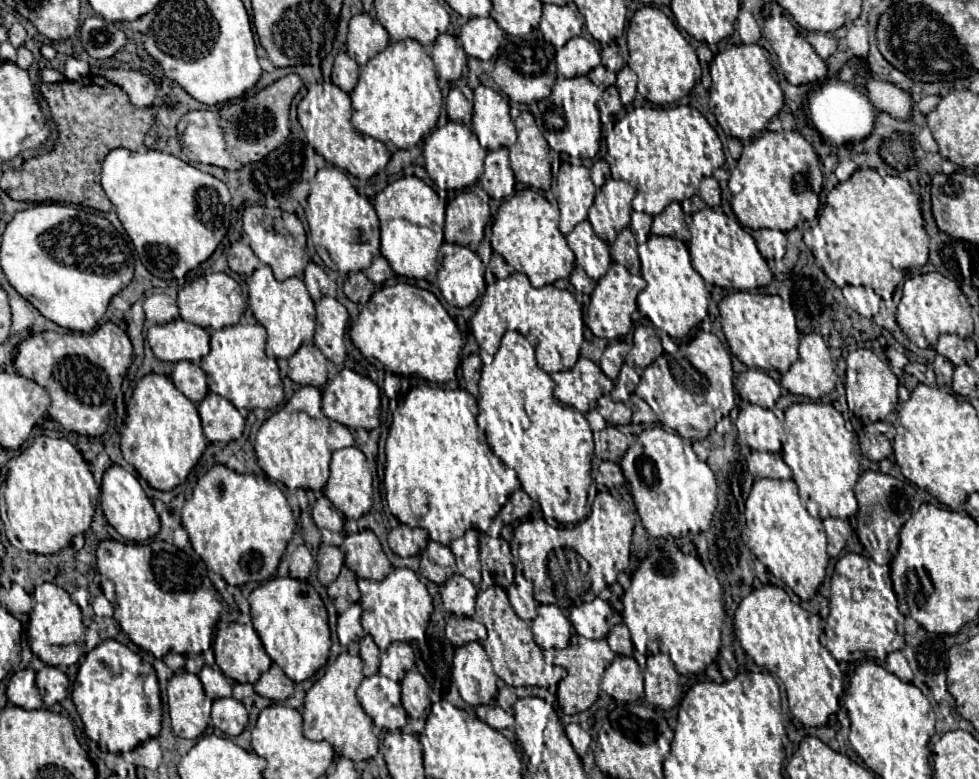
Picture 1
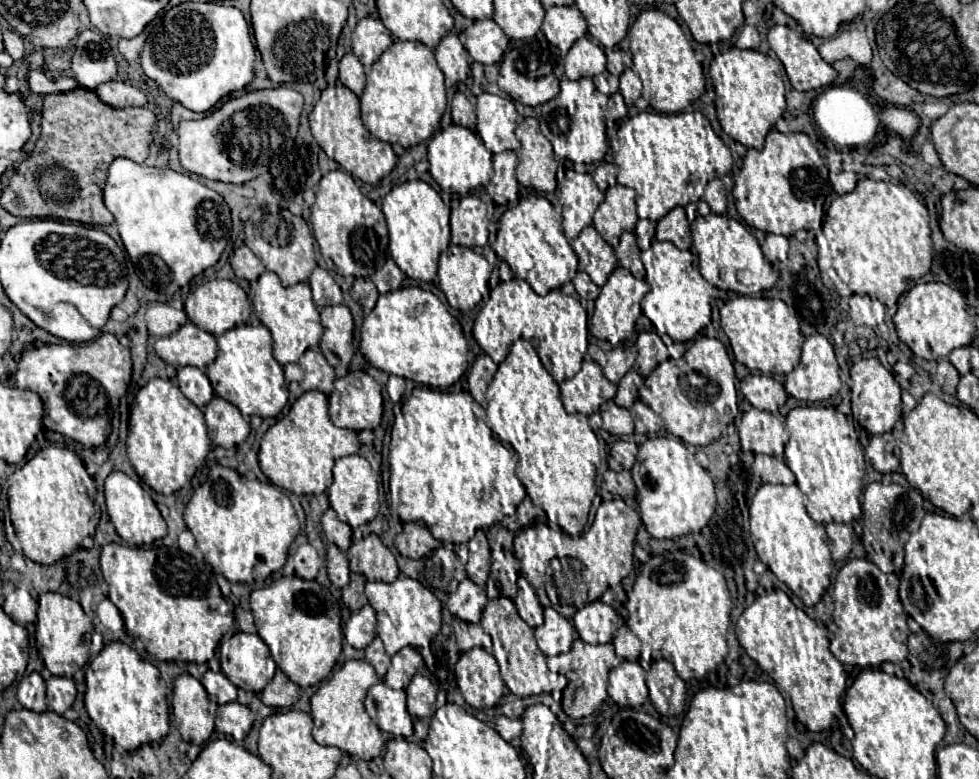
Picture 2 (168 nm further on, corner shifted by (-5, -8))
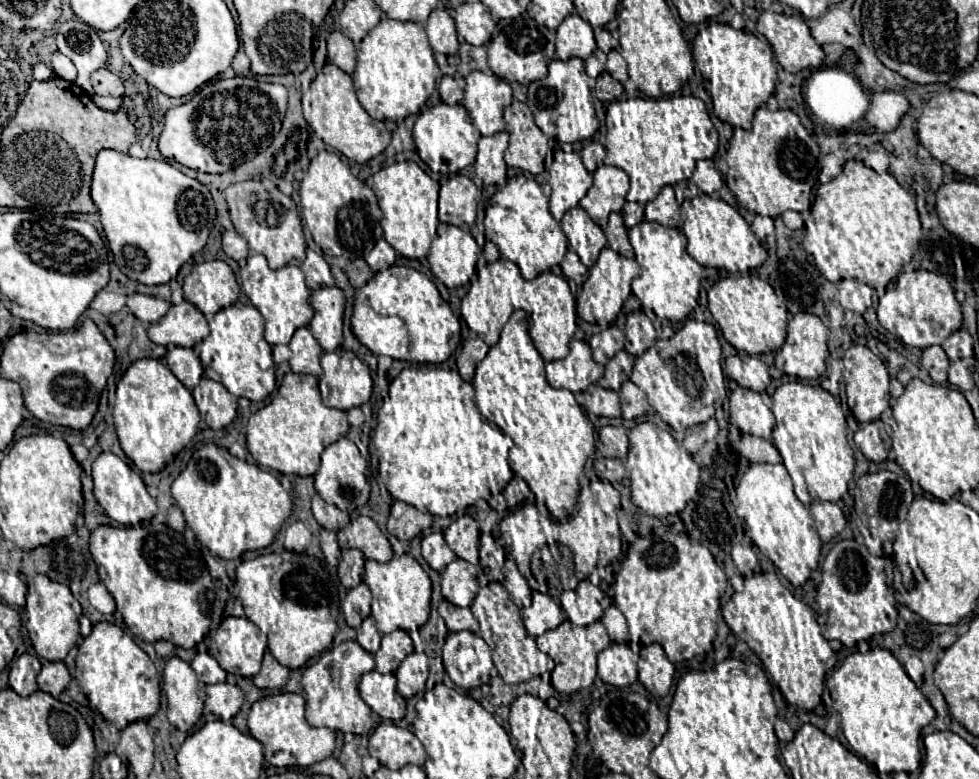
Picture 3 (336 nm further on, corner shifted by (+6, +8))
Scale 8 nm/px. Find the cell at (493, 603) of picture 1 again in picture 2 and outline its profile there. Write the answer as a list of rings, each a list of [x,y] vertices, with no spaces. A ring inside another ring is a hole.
[[[499,596],[489,600],[482,613],[481,627],[487,634],[491,634],[492,654],[499,664],[503,681],[515,696],[527,698],[527,696],[548,693],[548,691],[562,692],[566,688],[569,681],[565,676],[553,673],[547,668],[545,654],[537,648],[533,628],[521,620],[511,598]]]

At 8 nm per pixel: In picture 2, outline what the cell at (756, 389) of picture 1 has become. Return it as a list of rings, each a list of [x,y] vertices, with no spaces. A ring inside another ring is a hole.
[[[747,374],[741,384],[739,384],[741,394],[759,410],[765,412],[773,412],[777,414],[779,408],[785,404],[787,400],[787,392],[783,388],[783,384],[779,384],[777,380],[763,376],[763,374]]]

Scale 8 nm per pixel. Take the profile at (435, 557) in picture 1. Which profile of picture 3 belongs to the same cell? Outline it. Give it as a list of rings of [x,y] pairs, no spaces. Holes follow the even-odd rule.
[[[428,534],[422,538],[422,558],[436,572],[442,572],[446,564],[450,564],[456,556],[444,542],[442,534]]]

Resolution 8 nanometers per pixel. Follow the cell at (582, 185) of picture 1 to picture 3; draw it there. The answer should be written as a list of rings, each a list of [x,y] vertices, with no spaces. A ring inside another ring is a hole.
[[[558,143],[548,149],[544,164],[550,174],[548,184],[552,186],[550,212],[554,220],[560,222],[562,216],[586,196],[592,186],[592,174],[584,168],[579,153],[564,152]]]

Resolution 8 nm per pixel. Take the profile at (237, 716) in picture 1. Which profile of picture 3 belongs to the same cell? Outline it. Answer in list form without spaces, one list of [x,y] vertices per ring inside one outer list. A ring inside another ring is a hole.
[[[228,682],[206,686],[206,700],[204,706],[220,716],[222,722],[232,722],[232,718],[238,714],[240,706],[244,702],[244,692],[238,686],[232,686]]]

